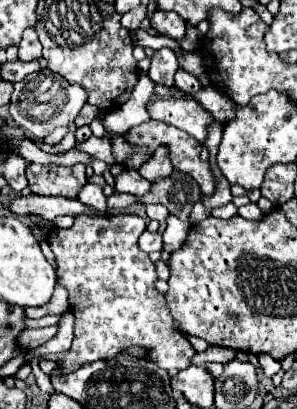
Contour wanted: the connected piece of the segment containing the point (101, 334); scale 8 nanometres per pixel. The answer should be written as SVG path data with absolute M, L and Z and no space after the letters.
M122 213L122 215L114 215L112 219L78 215L70 229L54 227L48 233L48 243L58 263L58 271L56 271L58 283L68 289L70 311L74 313L74 339L72 339L70 353L66 353L66 357L56 361L62 375L74 373L86 363L116 357L122 349L130 345L148 347L150 349L148 359L152 359L158 367L166 369L170 375L190 367L190 359L196 351L192 349L192 345L186 341L182 333L172 329L172 317L166 305L166 297L158 293L154 285L158 279L156 265L138 247L138 237L144 229L146 229L146 221L142 217Z

